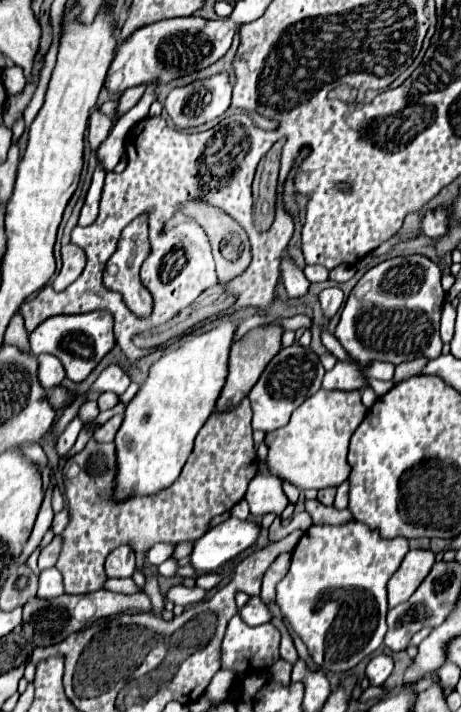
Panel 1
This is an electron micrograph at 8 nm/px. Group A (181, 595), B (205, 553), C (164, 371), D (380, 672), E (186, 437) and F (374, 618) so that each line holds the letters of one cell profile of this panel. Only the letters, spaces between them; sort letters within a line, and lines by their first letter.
A
B
C E
D
F

